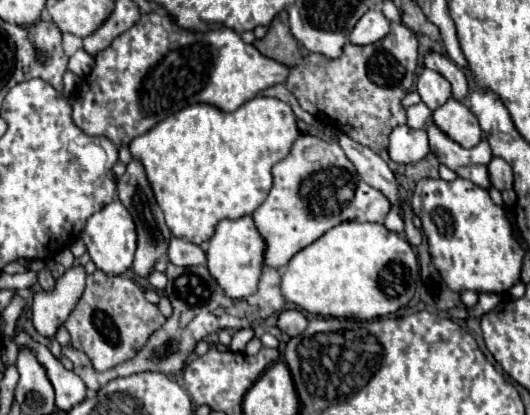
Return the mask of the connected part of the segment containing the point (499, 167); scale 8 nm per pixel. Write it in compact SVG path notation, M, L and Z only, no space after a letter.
M492 158L488 170L490 170L490 176L492 176L494 188L498 188L498 190L510 190L512 188L514 174L512 174L512 168L510 168L510 164L506 160Z

